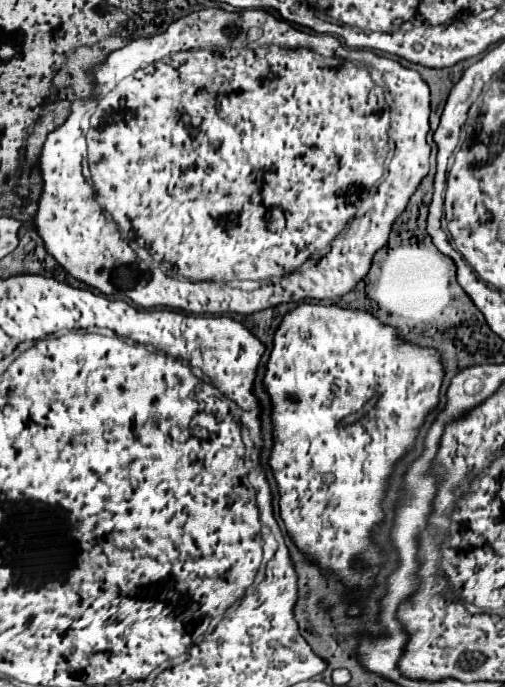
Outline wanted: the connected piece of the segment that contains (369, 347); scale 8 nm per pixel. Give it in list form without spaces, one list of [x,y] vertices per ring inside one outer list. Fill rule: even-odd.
[[[299,304],[295,310],[291,310],[289,314],[285,314],[283,322],[279,324],[275,338],[273,338],[273,352],[269,356],[269,364],[267,364],[267,372],[265,372],[265,388],[273,400],[273,436],[275,436],[275,444],[273,444],[273,452],[269,456],[269,464],[273,468],[275,480],[279,484],[279,508],[281,508],[281,518],[289,530],[289,534],[293,536],[295,544],[301,548],[301,552],[305,552],[309,558],[313,558],[321,568],[329,568],[331,572],[335,572],[336,577],[348,587],[361,586],[367,588],[373,582],[373,576],[379,570],[381,564],[381,554],[379,550],[369,542],[369,534],[373,530],[373,526],[377,522],[383,520],[383,512],[381,512],[381,498],[383,498],[383,490],[385,490],[385,482],[389,478],[389,474],[393,472],[393,464],[413,446],[417,428],[423,424],[425,414],[437,406],[439,402],[439,386],[441,386],[441,378],[443,378],[443,366],[439,360],[439,354],[435,350],[425,350],[425,348],[415,348],[411,344],[403,344],[397,336],[397,332],[389,326],[381,326],[381,322],[371,316],[369,312],[361,312],[361,310],[347,310],[347,308],[339,308],[339,306],[321,306],[321,304]],[[353,558],[363,558],[363,562],[369,564],[367,572],[359,572],[359,570],[351,570],[351,560]]]

